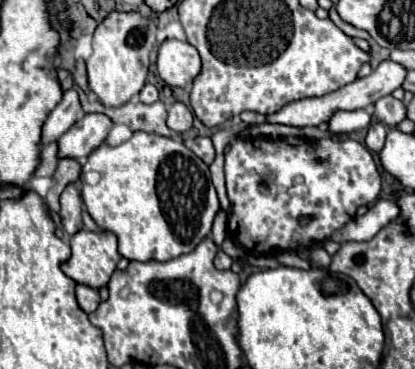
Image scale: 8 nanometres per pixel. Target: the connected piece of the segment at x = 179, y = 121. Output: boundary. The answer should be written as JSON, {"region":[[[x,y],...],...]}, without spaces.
{"region":[[[176,102],[170,110],[168,110],[168,128],[174,132],[186,132],[192,128],[192,120],[194,114],[190,112],[190,108],[182,102]]]}

